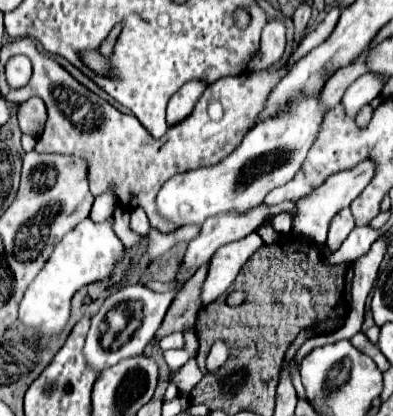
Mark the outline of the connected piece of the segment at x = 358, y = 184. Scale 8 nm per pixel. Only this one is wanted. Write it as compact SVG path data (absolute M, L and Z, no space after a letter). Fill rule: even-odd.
M363 160L363 162L357 164L357 168L349 168L349 170L343 170L343 172L337 172L337 174L329 176L329 180L325 184L321 184L311 196L297 202L299 214L293 216L293 232L299 234L299 236L311 238L317 244L325 244L327 228L329 228L331 218L341 208L349 206L365 190L365 186L371 182L373 176L375 176L375 162L373 160Z

